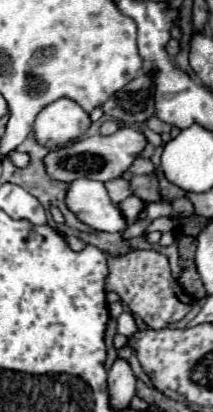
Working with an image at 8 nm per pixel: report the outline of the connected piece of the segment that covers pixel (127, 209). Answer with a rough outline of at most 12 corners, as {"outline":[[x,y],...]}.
{"outline":[[136,195],[124,199],[118,209],[128,223],[136,223],[146,201]]}

